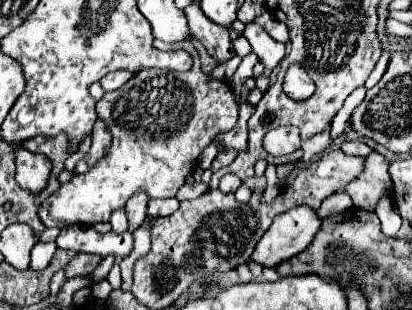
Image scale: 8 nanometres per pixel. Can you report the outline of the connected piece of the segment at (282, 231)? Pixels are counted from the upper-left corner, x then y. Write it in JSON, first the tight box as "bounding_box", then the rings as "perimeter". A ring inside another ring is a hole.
{"bounding_box":[252,205,322,267],"perimeter":[[[308,205],[276,215],[270,229],[258,241],[252,259],[264,267],[276,267],[280,261],[302,253],[320,231],[320,225],[322,219]]]}

